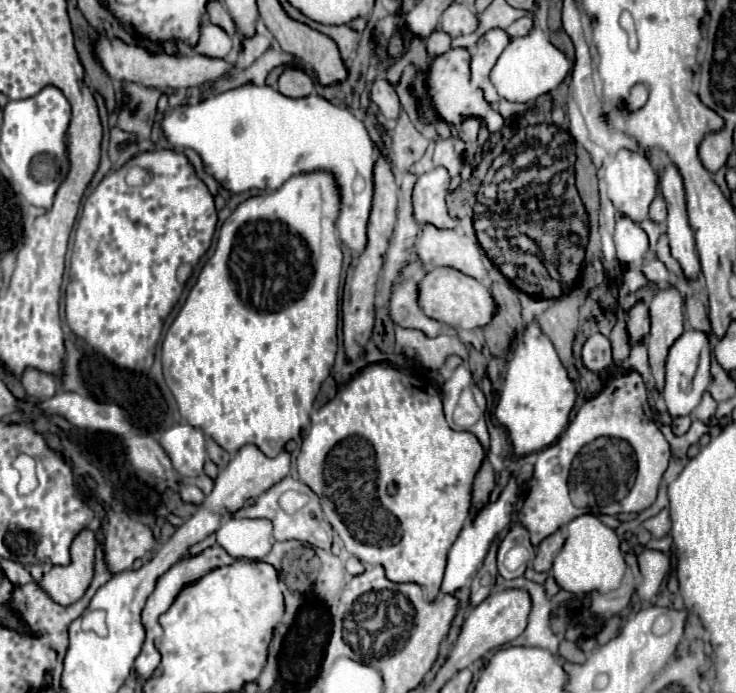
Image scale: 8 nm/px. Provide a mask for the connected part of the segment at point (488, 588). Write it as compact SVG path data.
M492 543L480 571L474 575L472 583L470 583L470 607L480 605L494 589L494 579L496 579L496 549L498 545Z

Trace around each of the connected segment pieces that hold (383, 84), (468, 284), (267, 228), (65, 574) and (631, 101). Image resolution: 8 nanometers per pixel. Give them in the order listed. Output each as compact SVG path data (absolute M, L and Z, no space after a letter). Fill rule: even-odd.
M374 81L370 85L370 99L378 105L380 113L386 117L386 119L398 119L400 115L400 101L398 101L398 95L394 91L394 87L388 83L388 81Z
M432 267L418 285L418 305L426 317L452 325L454 329L484 327L494 317L494 297L486 285L450 267Z
M314 171L290 177L274 195L266 197L250 197L242 205L238 205L226 223L220 229L218 245L214 255L208 259L196 285L192 287L184 307L180 309L178 317L170 325L166 339L162 343L162 365L164 365L164 379L178 403L180 415L194 427L202 429L208 437L212 437L222 449L228 453L236 453L244 445L256 445L264 455L276 457L290 439L298 439L300 433L310 423L310 411L314 399L320 391L320 383L330 375L336 355L336 325L338 325L338 285L340 285L340 271L342 271L342 251L340 241L336 237L336 217L340 211L340 193L336 181L330 173Z
M82 529L72 543L72 563L68 567L52 567L40 585L60 605L72 605L86 593L94 575L94 531Z
M634 85L632 87L632 91L630 91L630 97L628 97L628 109L638 109L638 107L642 107L644 103L646 103L646 97L648 97L648 93L646 93L646 87L644 85Z

